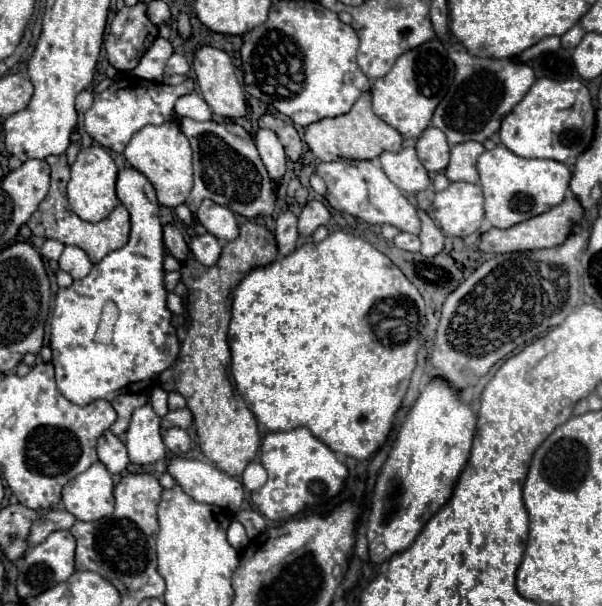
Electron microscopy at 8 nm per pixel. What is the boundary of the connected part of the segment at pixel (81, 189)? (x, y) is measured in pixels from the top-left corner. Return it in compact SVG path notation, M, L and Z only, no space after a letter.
M99 144L81 148L75 164L71 166L71 180L67 186L71 210L85 222L101 222L103 218L107 218L111 210L119 204L119 198L115 196L115 180L117 180L117 166L105 148L101 148Z

